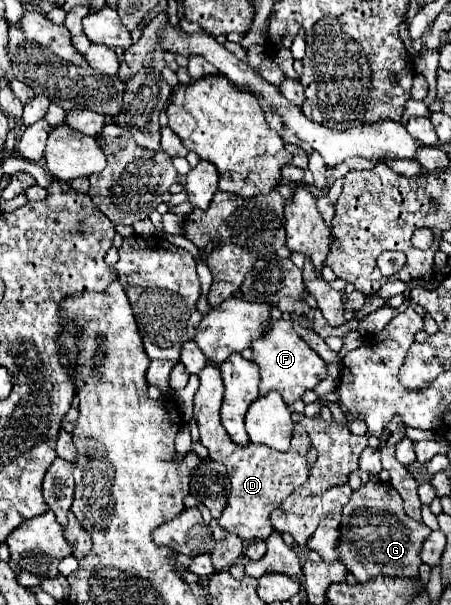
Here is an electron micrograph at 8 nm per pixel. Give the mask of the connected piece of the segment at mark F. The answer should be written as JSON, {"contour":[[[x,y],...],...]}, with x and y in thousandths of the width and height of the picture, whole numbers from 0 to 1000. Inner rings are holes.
{"contour":[[[627,526],[601,532],[596,545],[583,549],[583,555],[557,569],[557,579],[561,579],[561,598],[579,612],[574,648],[592,651],[610,645],[623,651],[636,671],[645,671],[654,661],[667,661],[676,645],[694,645],[729,618],[725,602],[712,595],[712,588],[698,579],[690,579],[681,565],[659,555],[650,536]]]}

